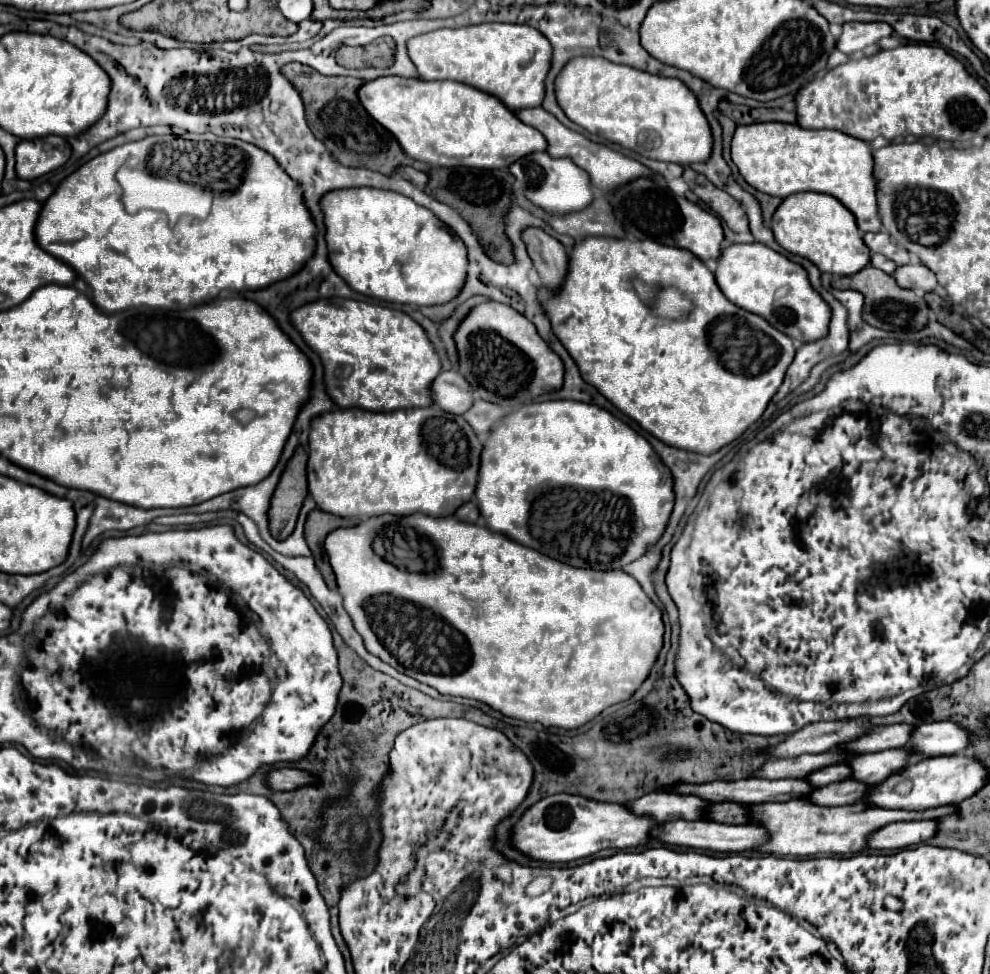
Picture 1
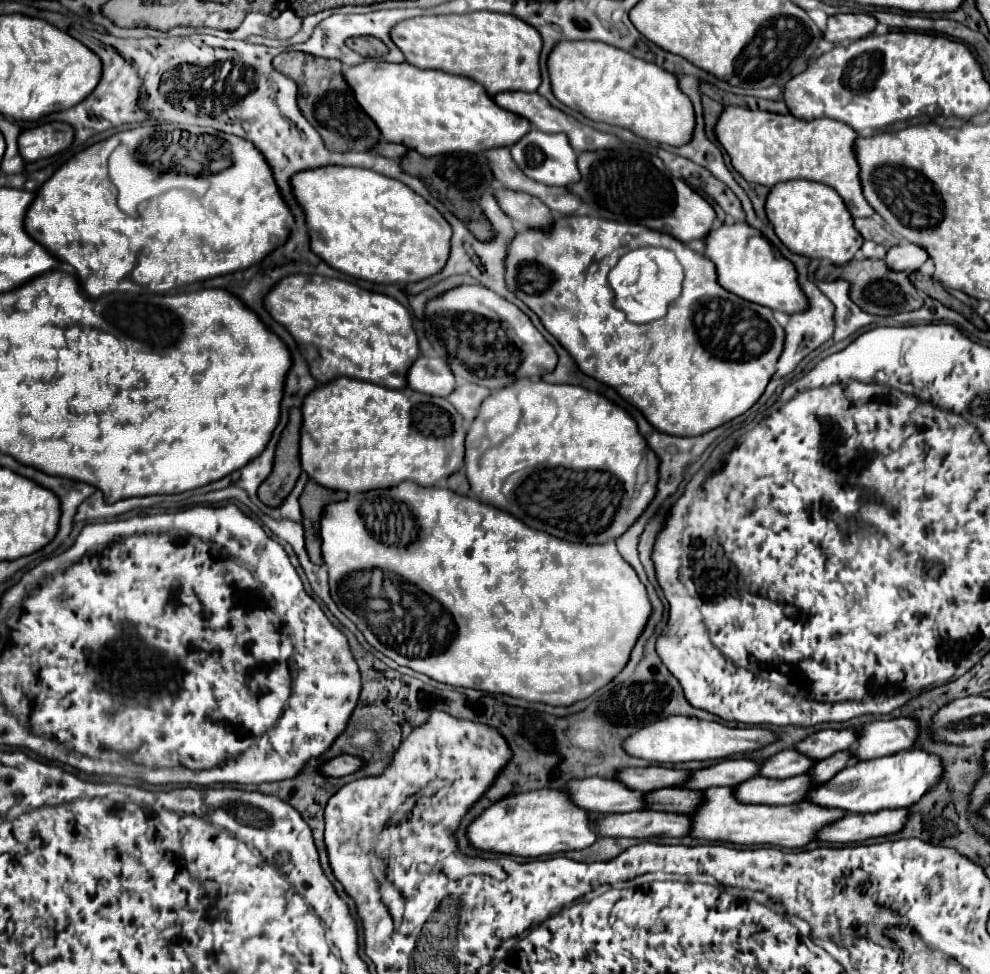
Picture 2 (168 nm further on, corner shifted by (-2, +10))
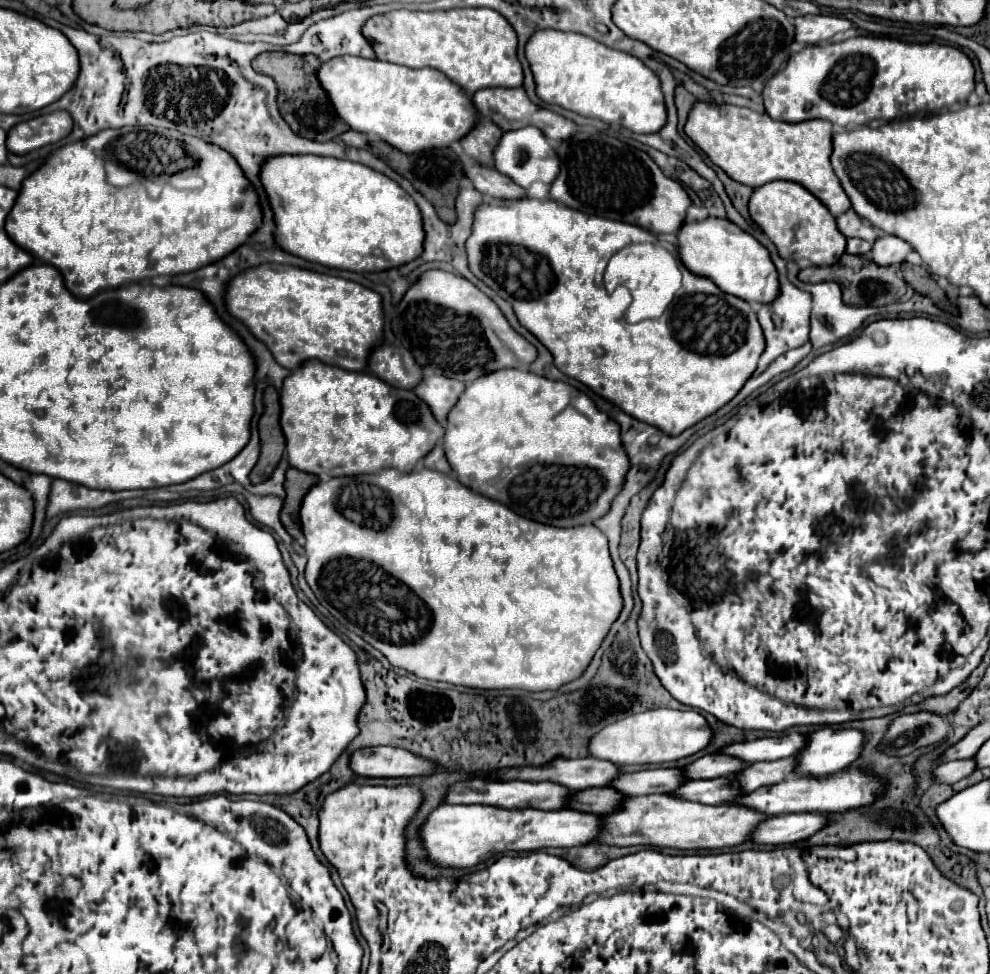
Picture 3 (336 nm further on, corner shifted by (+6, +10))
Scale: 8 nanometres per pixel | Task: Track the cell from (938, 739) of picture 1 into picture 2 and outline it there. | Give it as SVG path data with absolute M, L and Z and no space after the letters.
M894 718L894 720L880 720L870 722L860 728L860 740L856 740L856 748L850 752L856 752L856 760L872 760L880 756L890 756L900 750L908 750L914 746L914 740L918 736L918 724L912 718Z

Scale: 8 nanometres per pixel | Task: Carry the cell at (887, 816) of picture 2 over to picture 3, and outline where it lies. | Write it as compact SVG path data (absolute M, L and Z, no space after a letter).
M784 814L770 816L764 824L760 824L754 842L756 844L794 844L800 840L808 840L816 832L824 830L830 824L828 816L820 814Z

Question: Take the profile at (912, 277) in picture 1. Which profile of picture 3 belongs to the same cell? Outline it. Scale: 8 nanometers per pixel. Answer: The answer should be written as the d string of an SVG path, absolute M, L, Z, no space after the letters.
M880 236L872 246L872 260L880 266L900 266L906 256L912 252L912 246L896 236Z

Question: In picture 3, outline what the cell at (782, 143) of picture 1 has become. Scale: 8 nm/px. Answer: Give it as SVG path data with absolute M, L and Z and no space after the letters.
M696 102L684 130L716 166L740 184L758 188L772 180L790 180L810 190L834 216L848 212L852 206L830 164L834 132L828 120L788 124L750 108Z

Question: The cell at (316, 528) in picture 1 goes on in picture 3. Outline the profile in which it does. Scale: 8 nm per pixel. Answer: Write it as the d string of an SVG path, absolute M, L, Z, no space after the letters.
M290 468L286 472L286 498L284 498L284 508L282 508L282 524L286 526L288 534L298 540L300 534L302 534L302 524L300 524L300 506L302 506L302 500L304 496L308 494L308 490L312 486L318 484L318 478L316 476L308 476L296 468Z

